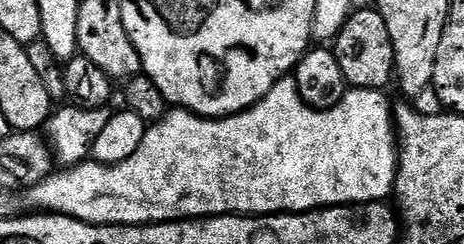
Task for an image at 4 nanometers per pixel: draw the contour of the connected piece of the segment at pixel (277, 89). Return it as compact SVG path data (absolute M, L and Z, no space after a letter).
M295 77L280 78L270 92L258 104L241 114L231 114L229 118L204 118L201 114L191 114L188 110L169 109L158 122L151 123L144 131L142 144L130 160L122 160L113 166L89 160L79 166L53 172L46 180L39 182L27 191L29 198L40 212L64 214L80 222L91 222L94 226L147 226L154 222L179 222L193 218L210 218L218 214L242 214L245 216L263 216L266 214L305 214L308 210L319 210L326 206L351 206L362 202L384 202L396 188L396 163L398 161L398 135L394 129L394 110L388 106L387 93L378 90L349 89L348 93L334 108L329 110L311 110L298 92Z

